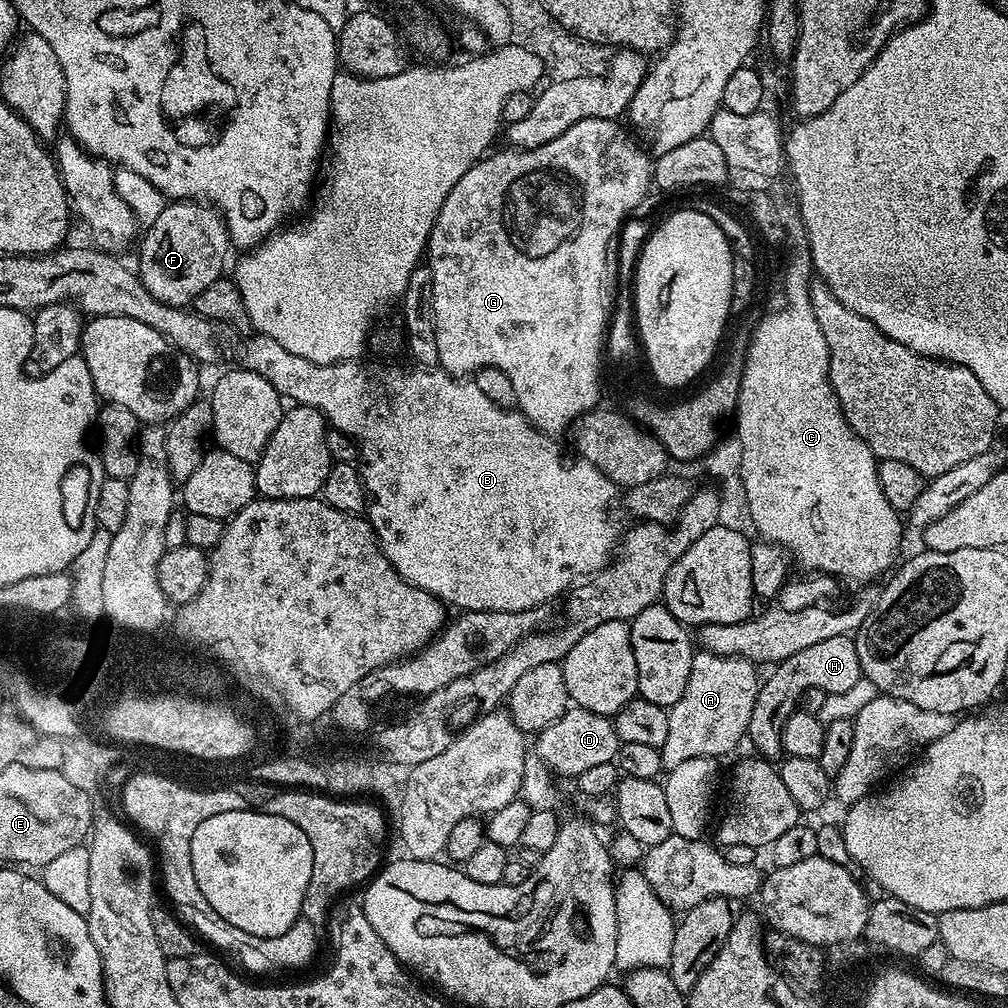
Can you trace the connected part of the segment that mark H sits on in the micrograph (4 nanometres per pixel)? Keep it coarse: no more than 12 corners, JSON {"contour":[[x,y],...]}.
{"contour":[[851,635],[777,663],[750,710],[747,743],[784,752],[804,692],[840,694],[861,678]]}

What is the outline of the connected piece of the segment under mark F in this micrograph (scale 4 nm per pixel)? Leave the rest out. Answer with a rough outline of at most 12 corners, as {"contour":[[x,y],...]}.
{"contour":[[165,203],[143,229],[138,275],[158,302],[191,305],[225,275],[215,207]]}

